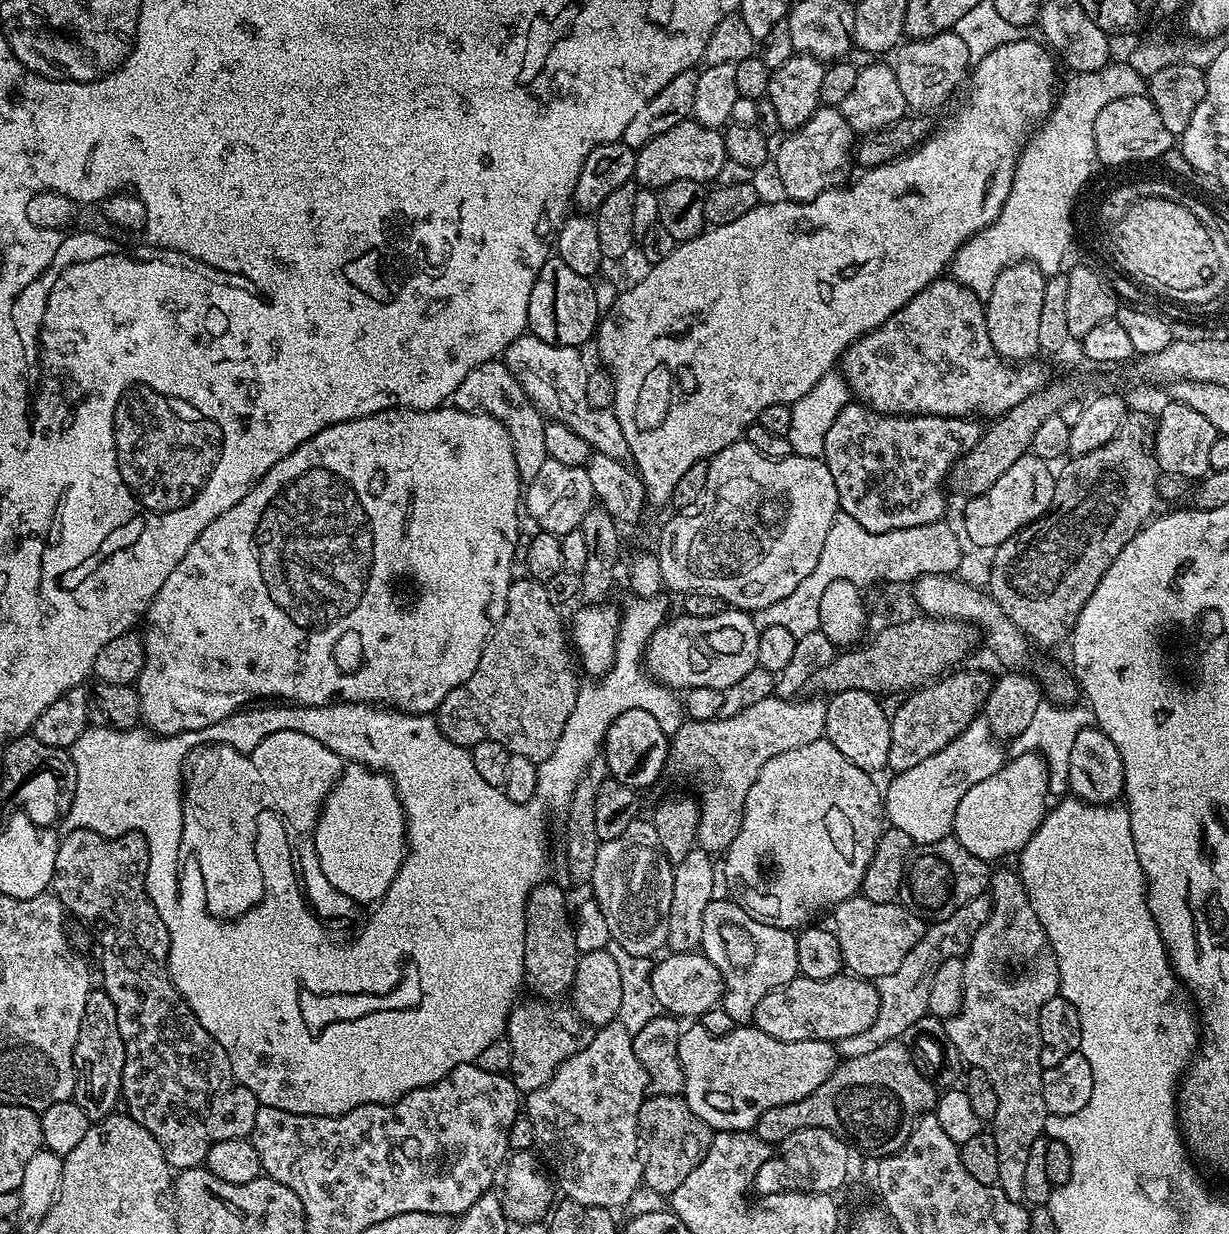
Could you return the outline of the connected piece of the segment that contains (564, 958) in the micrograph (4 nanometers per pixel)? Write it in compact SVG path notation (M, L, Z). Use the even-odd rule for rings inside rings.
M541 882L533 888L524 910L524 978L526 988L536 995L533 997L556 1002L571 989L581 953L576 951L568 900L558 885L548 883Z

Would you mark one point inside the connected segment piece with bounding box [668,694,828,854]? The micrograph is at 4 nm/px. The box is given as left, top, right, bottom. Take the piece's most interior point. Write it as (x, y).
(725, 755)

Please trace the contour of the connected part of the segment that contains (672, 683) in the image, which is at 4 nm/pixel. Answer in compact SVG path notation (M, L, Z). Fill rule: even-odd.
M721 610L706 618L677 614L654 630L644 649L643 665L653 681L673 690L694 686L723 690L757 667L759 637L755 619L743 610Z

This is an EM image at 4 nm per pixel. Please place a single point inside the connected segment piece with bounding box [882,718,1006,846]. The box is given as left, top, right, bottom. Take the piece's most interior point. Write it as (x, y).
(922, 801)

